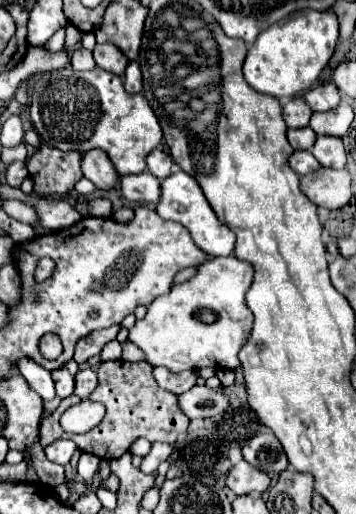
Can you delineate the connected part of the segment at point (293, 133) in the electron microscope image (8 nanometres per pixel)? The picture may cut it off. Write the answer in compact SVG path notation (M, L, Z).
M307 126L307 128L297 128L297 130L287 130L287 140L295 150L311 150L317 134Z

